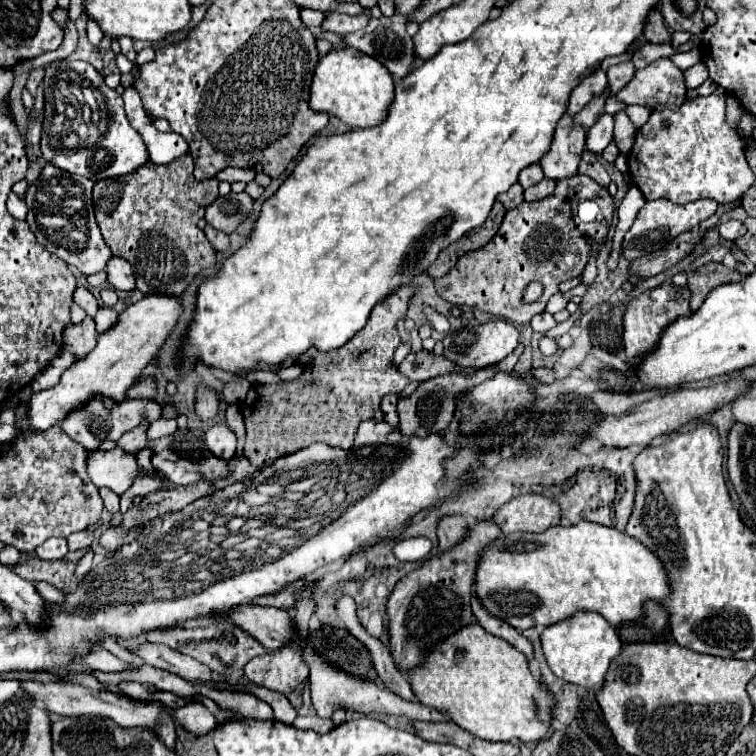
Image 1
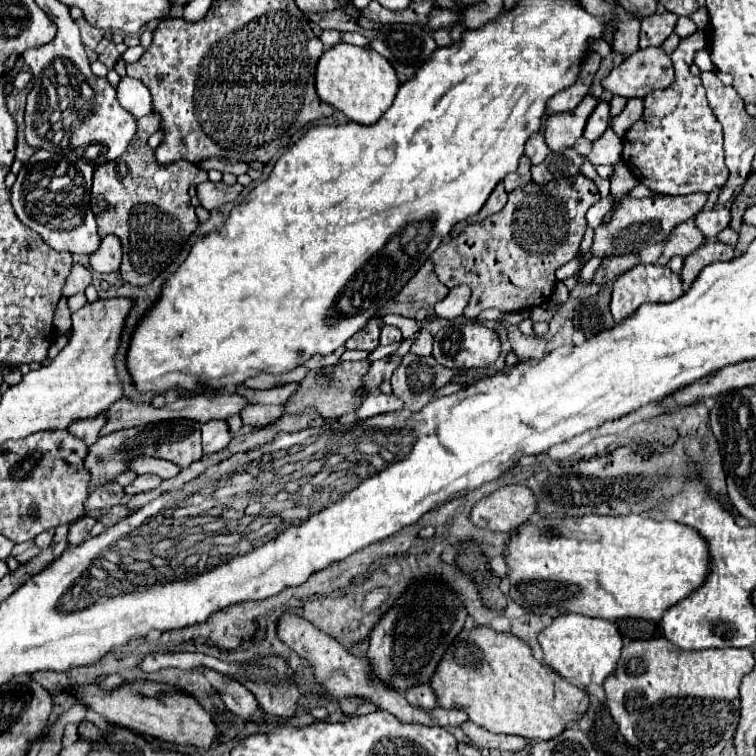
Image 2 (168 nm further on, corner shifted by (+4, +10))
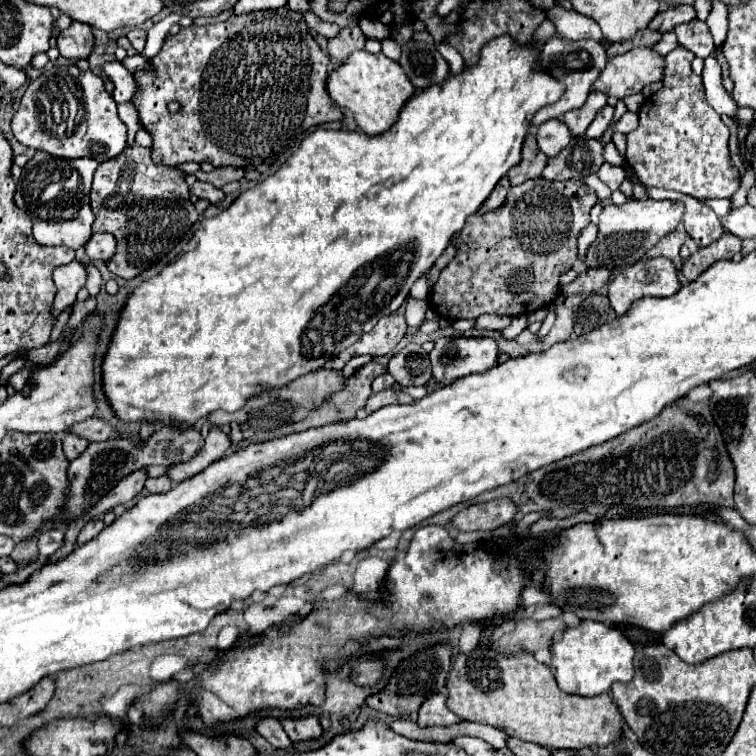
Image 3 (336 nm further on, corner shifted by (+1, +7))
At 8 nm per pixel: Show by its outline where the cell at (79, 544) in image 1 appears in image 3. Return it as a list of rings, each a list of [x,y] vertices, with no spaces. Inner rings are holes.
[[[96,518],[96,520],[90,520],[84,528],[82,528],[82,532],[78,534],[78,546],[82,546],[84,542],[88,542],[90,538],[94,538],[94,536],[98,536],[100,532],[102,532],[102,528],[104,528],[104,522],[100,520],[100,518]]]

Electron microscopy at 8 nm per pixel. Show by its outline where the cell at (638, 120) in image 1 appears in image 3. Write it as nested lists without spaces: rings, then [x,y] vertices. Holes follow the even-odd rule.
[[[626,112],[626,114],[616,122],[616,126],[608,130],[606,140],[610,138],[610,134],[612,134],[614,130],[616,130],[616,132],[622,132],[622,134],[628,134],[628,132],[632,132],[636,126],[638,126],[638,114],[634,114],[634,112]]]

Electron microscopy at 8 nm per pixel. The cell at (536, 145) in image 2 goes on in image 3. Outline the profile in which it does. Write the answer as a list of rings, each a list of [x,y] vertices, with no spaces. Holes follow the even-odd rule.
[[[548,120],[542,126],[538,126],[536,130],[536,140],[540,150],[552,158],[556,156],[562,148],[568,146],[570,142],[570,132],[566,128],[566,124],[562,124],[560,120]]]

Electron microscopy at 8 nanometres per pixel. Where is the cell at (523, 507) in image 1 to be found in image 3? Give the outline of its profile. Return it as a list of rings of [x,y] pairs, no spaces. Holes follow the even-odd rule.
[[[498,498],[490,500],[486,504],[470,506],[462,512],[458,512],[452,520],[452,526],[468,532],[468,530],[496,530],[518,516],[518,506],[512,498]]]

